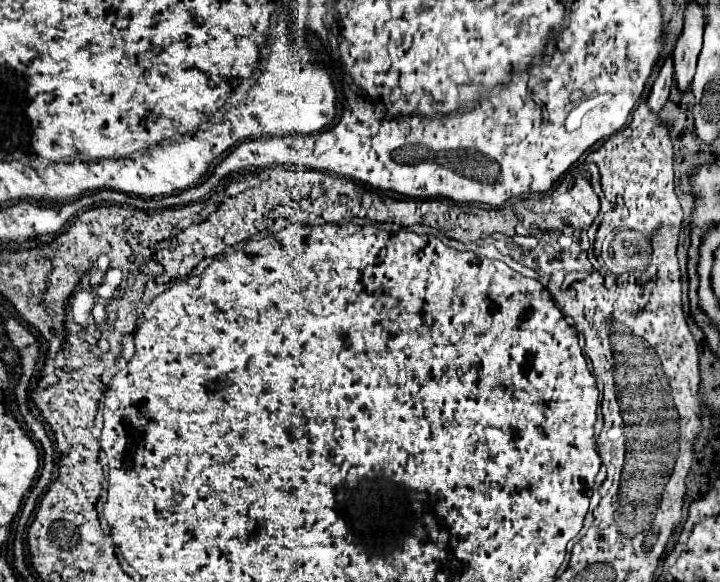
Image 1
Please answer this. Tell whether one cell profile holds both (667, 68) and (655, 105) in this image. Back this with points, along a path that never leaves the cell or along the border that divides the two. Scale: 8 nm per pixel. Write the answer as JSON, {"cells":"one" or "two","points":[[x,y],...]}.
{"cells":"one","points":[[657,93]]}

